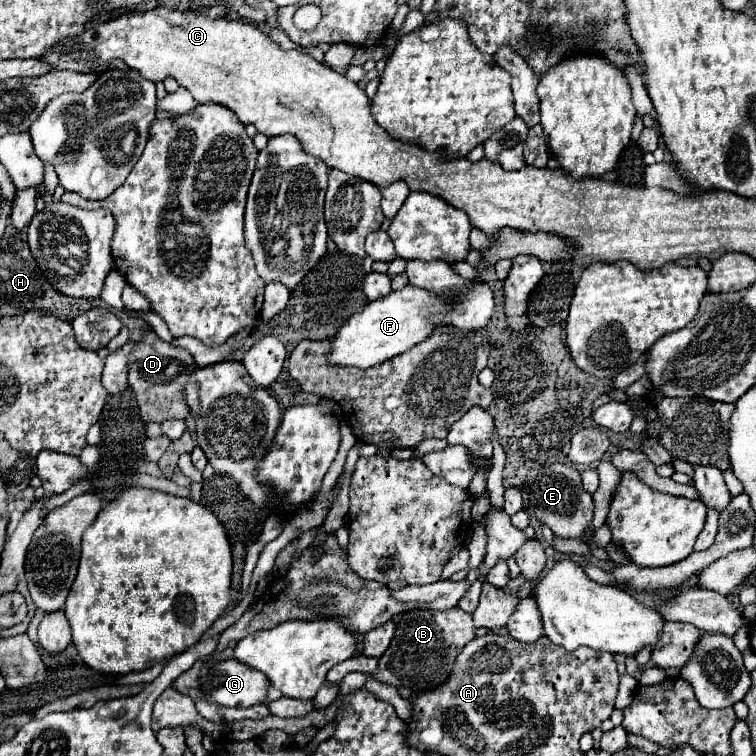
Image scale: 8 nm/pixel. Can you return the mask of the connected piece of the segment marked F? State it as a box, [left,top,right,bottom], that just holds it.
[327,286,451,368]

